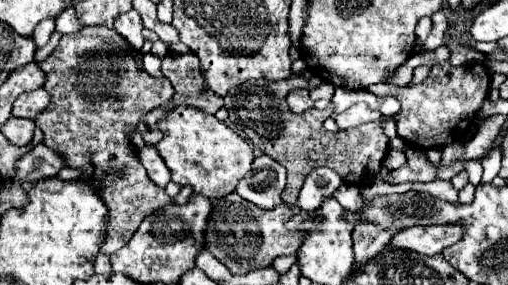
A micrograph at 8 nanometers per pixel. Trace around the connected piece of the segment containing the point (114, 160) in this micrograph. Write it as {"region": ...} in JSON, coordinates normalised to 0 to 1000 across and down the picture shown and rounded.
{"region":[[[163,95],[152,116],[124,123],[116,158],[104,172],[104,186],[77,221],[77,235],[93,263],[85,305],[93,312],[93,326],[100,326],[100,361],[77,411],[69,411],[69,432],[85,460],[85,502],[124,551],[128,586],[156,593],[159,600],[156,628],[175,642],[187,663],[187,677],[199,691],[199,705],[207,705],[215,733],[215,804],[211,804],[207,853],[199,860],[199,881],[207,895],[219,895],[230,874],[238,874],[289,754],[341,712],[341,698],[325,677],[325,663],[309,656],[289,621],[289,600],[278,579],[278,558],[270,551],[258,502],[258,481],[270,467],[274,418],[297,382],[325,368],[344,333],[337,284],[329,284],[325,270],[293,263],[278,235],[278,207],[281,186],[254,165],[238,179],[183,172],[183,144],[175,144],[171,158],[171,95]]]}

